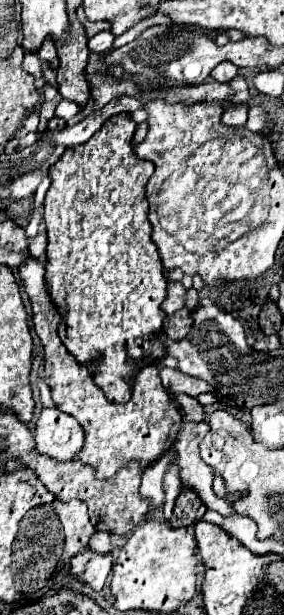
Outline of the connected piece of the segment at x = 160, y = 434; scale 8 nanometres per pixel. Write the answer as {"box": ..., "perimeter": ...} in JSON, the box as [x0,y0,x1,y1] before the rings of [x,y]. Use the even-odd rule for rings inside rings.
{"box":[18,257,182,479],"perimeter":[[[26,257],[24,263],[18,267],[18,271],[32,303],[32,321],[34,321],[36,335],[44,345],[44,361],[46,361],[44,371],[46,371],[46,383],[52,389],[52,399],[56,401],[58,409],[72,415],[86,433],[84,449],[74,459],[92,465],[96,469],[98,479],[106,479],[114,475],[114,471],[118,471],[122,463],[134,459],[146,465],[156,461],[162,453],[166,453],[174,445],[174,439],[182,427],[182,415],[176,403],[170,399],[168,391],[162,387],[156,367],[148,365],[136,375],[132,399],[128,403],[124,405],[110,403],[104,397],[104,393],[96,387],[90,375],[90,365],[80,365],[66,351],[66,347],[62,345],[56,333],[62,319],[58,315],[58,309],[48,297],[46,281],[44,281],[44,265],[34,257]]]}

